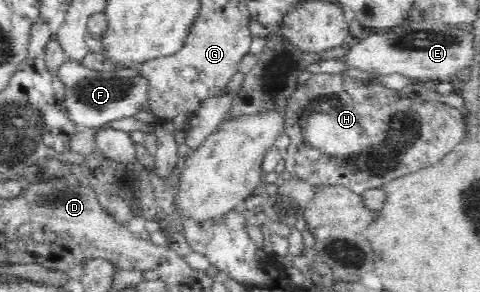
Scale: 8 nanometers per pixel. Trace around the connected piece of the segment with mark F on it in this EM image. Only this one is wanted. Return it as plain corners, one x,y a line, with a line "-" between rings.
65,60
56,74
64,84
66,117
81,129
134,117
143,109
143,103
147,100
147,82
139,77
135,66
116,68
110,72
94,71
80,60

